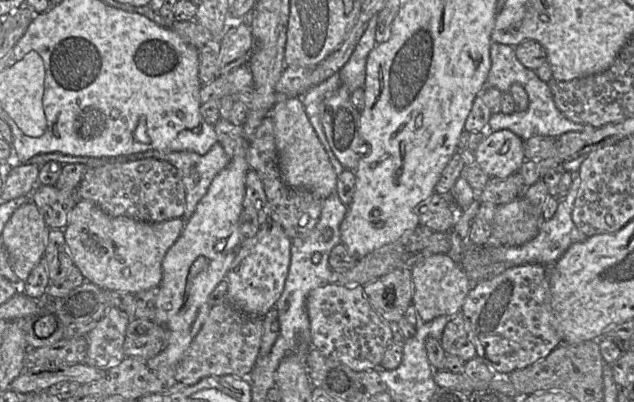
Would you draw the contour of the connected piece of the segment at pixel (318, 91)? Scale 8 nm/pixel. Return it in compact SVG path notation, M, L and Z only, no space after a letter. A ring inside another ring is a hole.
M336 73L322 83L311 87L302 96L301 100L307 114L307 117L314 128L321 144L323 145L329 160L337 174L340 175L345 169L333 153L326 138L322 126L322 113L325 101L340 87L339 74Z

